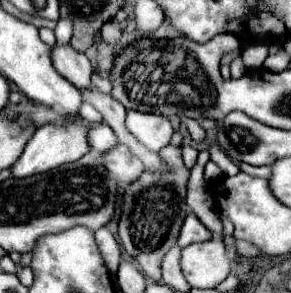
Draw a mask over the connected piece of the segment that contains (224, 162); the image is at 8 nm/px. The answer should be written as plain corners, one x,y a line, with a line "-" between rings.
212,142
210,149
210,160
215,162
221,169
223,176
230,177
240,172
235,162
220,148
216,142

